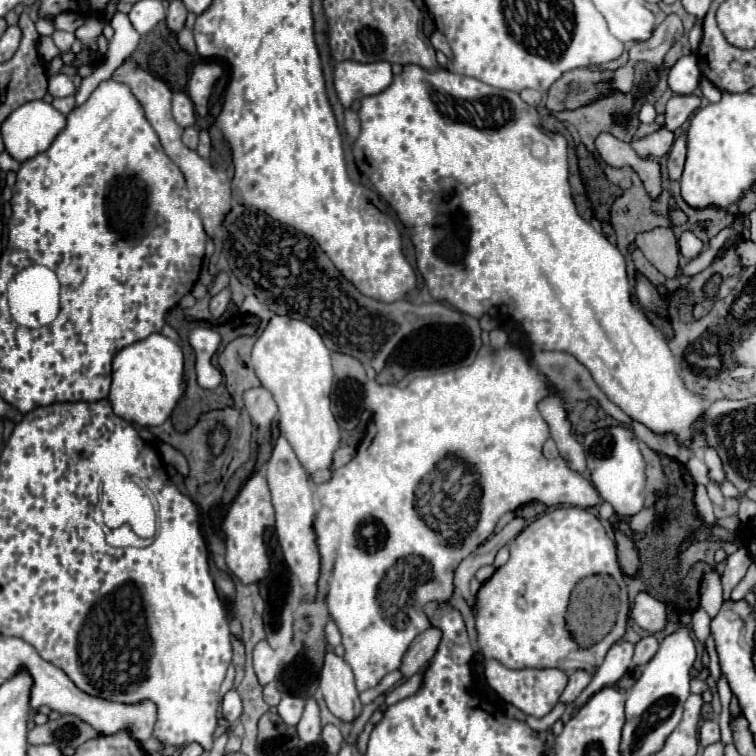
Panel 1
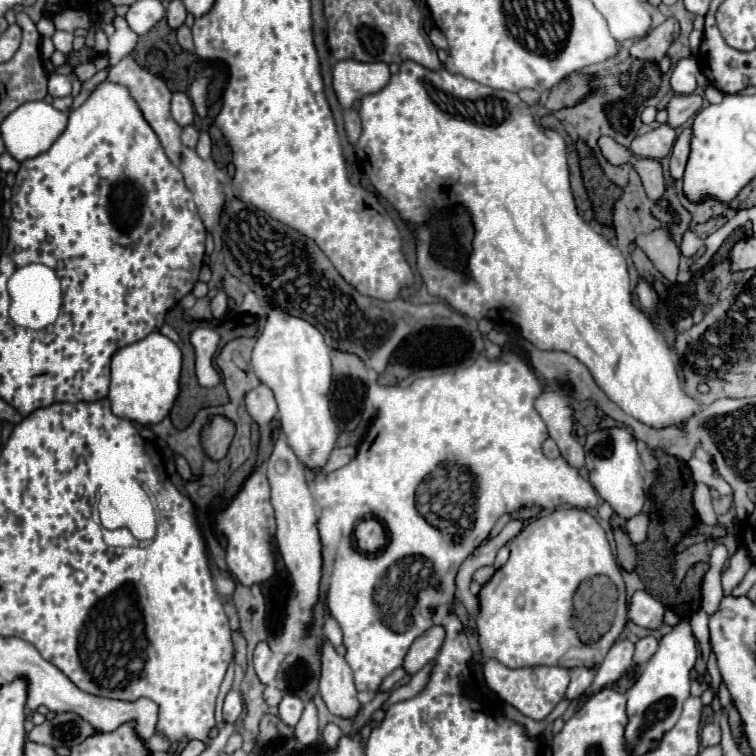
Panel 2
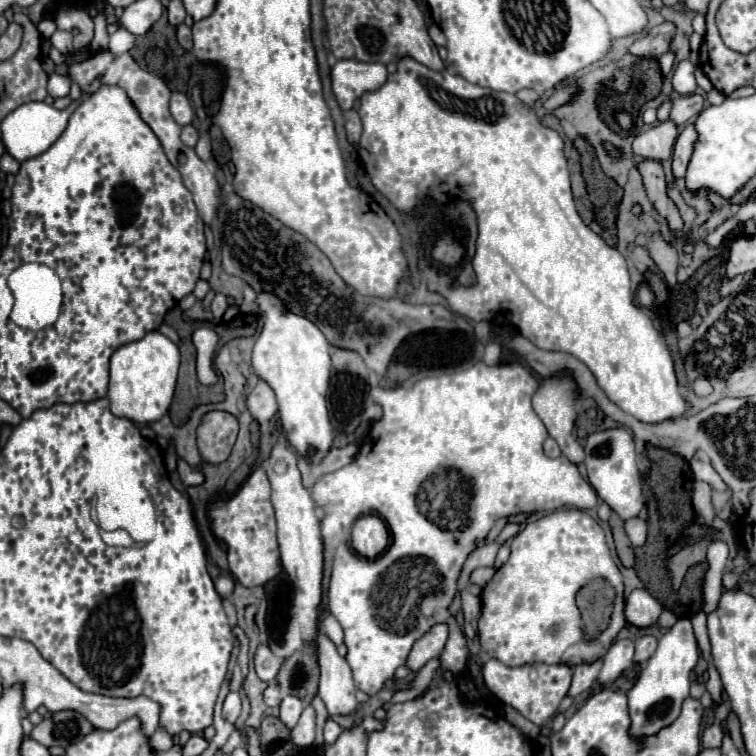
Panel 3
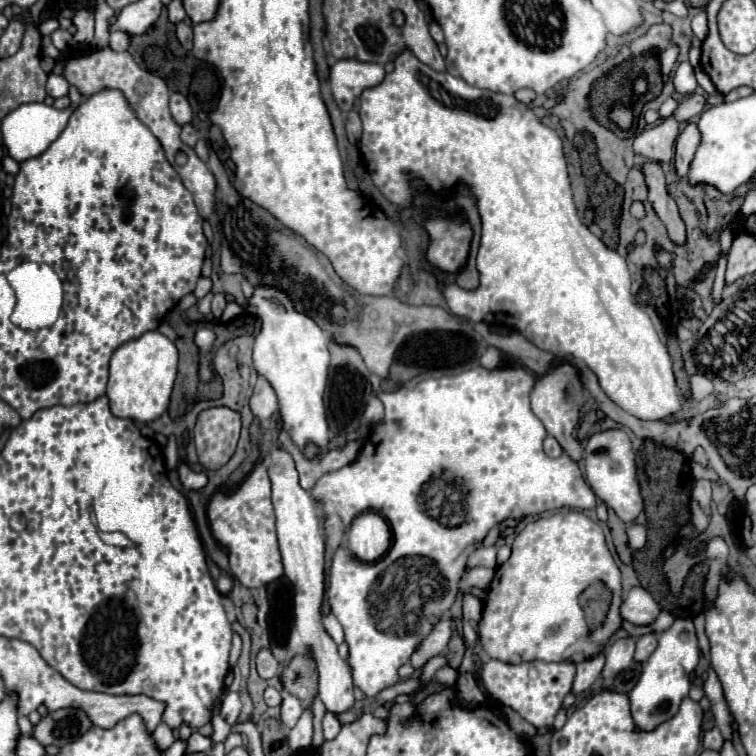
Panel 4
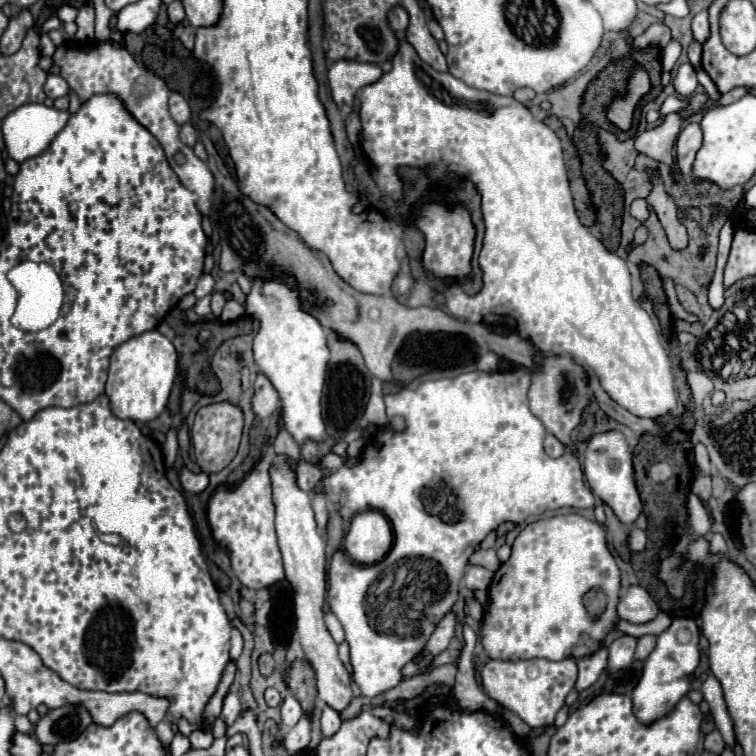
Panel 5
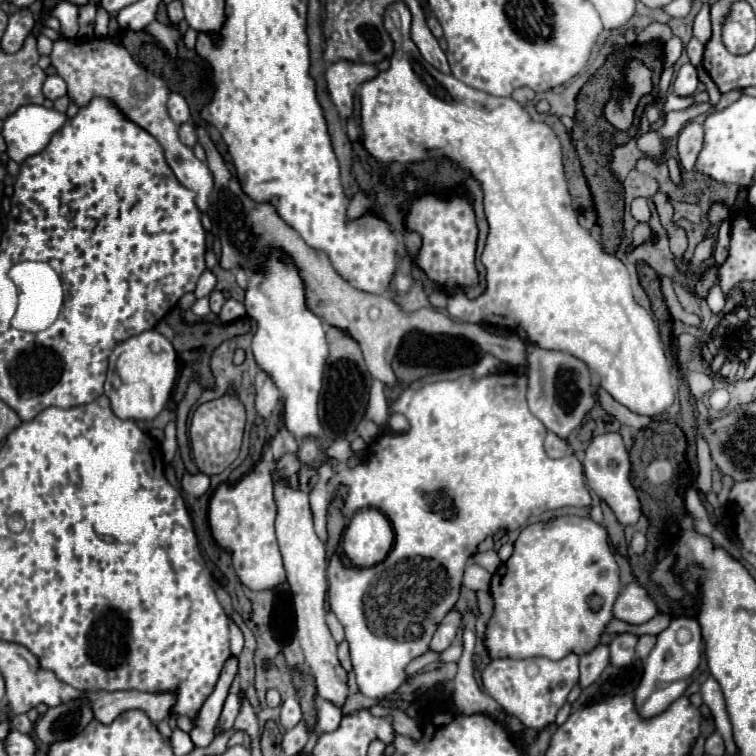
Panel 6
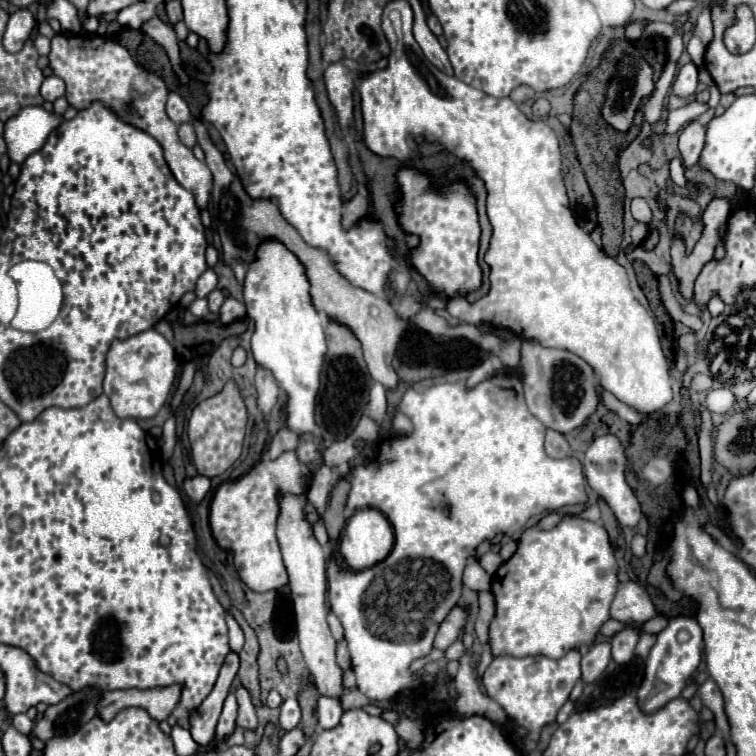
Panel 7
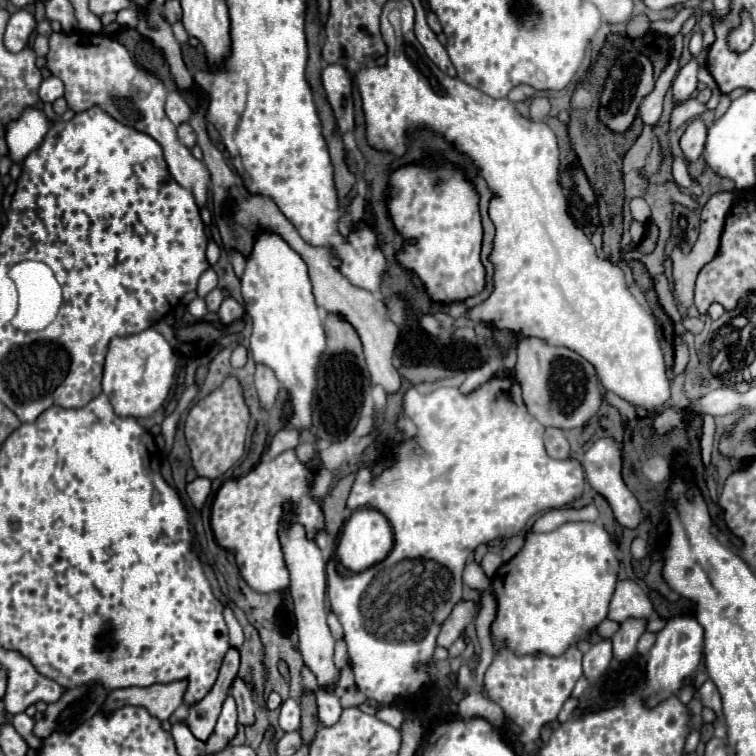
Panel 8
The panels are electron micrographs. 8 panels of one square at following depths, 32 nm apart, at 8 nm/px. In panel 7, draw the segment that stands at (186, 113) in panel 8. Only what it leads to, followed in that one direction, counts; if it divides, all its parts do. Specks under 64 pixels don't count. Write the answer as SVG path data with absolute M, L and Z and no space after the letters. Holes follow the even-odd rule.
M170 92L168 102L166 102L166 112L168 112L168 118L170 118L176 126L188 122L190 116L192 116L188 104L184 102L184 98L182 98L178 92Z

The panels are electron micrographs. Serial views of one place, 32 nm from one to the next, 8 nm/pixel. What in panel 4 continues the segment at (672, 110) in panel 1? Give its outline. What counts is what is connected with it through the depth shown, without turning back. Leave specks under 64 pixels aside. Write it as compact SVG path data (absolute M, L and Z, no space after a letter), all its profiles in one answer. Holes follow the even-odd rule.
M690 94L686 98L680 98L680 106L674 110L674 116L678 122L688 122L690 118L694 116L700 116L702 110L704 110L704 104L706 104L706 98L700 96L700 94Z

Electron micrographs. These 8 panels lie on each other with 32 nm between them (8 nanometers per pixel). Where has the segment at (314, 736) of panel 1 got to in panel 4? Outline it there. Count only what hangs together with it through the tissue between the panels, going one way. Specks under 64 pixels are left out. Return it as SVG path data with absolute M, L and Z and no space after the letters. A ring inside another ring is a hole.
M304 710L298 724L288 734L288 746L290 750L308 748L312 742L312 710Z

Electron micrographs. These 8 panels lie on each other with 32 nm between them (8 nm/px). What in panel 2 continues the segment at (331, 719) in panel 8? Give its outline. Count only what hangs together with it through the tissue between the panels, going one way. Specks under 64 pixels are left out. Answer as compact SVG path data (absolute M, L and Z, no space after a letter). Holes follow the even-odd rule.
M330 722L330 724L326 724L326 728L324 728L322 736L324 736L326 746L334 748L334 746L336 746L336 742L340 740L340 736L342 736L342 730L340 730L336 724L332 724L332 722Z

